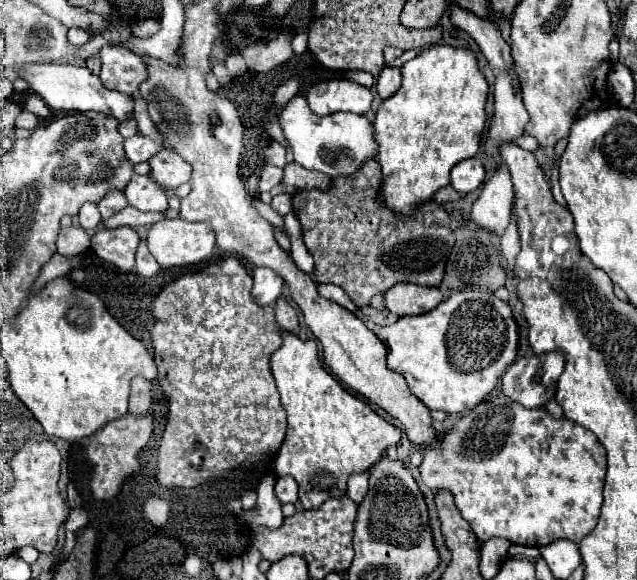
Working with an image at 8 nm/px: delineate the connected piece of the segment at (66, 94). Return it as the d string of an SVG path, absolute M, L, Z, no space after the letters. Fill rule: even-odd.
M30 64L24 66L20 78L30 82L32 92L36 92L52 110L56 112L104 112L114 116L116 120L124 120L132 114L134 108L134 98L126 96L116 90L108 90L102 86L98 76L92 76L88 68L84 66L72 66L72 64Z

